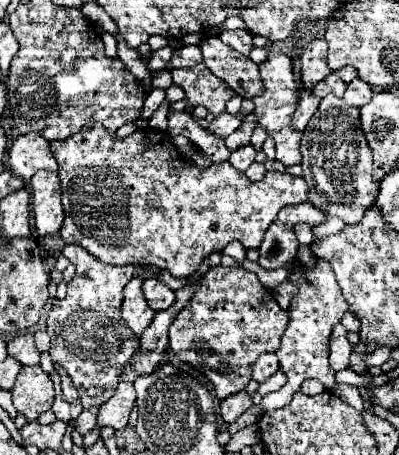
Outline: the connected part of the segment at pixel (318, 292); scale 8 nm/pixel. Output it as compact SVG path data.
M317 258L315 264L309 266L295 266L291 270L289 282L297 286L297 294L291 298L289 304L289 326L281 338L281 346L275 352L281 364L281 370L287 376L287 384L277 390L275 394L267 394L261 400L261 408L263 410L273 410L273 408L281 408L287 406L295 392L301 388L303 380L315 378L319 380L327 390L333 390L337 386L335 382L335 372L329 366L329 336L335 324L341 322L343 314L347 312L347 302L341 294L341 288L335 280L335 274L331 270L331 264L327 260Z

